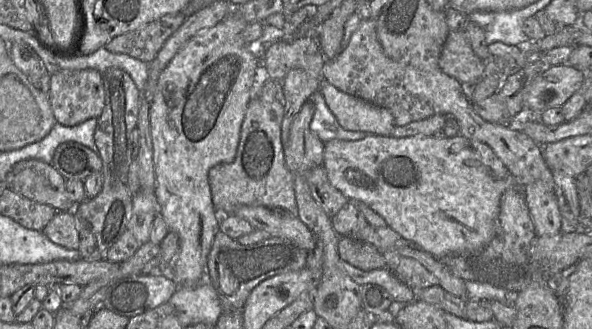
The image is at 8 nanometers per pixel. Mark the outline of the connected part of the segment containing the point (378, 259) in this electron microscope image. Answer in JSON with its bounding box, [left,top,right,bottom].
[337,236,386,271]

